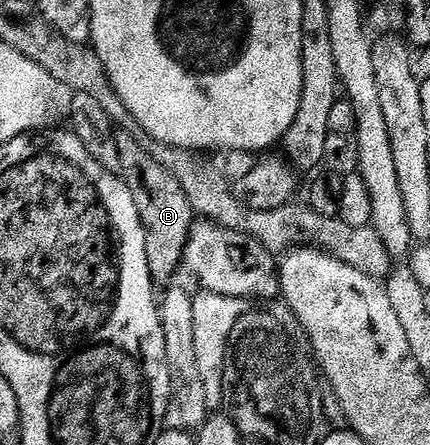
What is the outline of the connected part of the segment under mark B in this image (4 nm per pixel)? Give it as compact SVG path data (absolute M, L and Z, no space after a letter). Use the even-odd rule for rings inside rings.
M123 130L116 132L119 149L119 172L125 180L127 189L131 189L131 197L135 197L135 205L139 209L141 224L145 230L145 248L147 249L147 265L153 278L154 284L169 285L174 282L173 274L182 270L185 257L185 246L188 241L188 234L195 220L191 201L187 201L187 193L183 193L183 185L171 177L131 133Z

